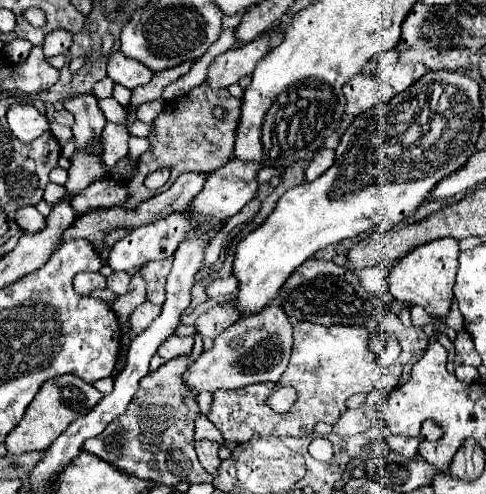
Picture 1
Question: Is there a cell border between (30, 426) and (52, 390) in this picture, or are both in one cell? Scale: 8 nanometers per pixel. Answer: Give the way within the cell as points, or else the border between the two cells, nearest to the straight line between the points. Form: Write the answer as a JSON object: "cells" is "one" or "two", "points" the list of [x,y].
{"cells":"one","points":[[49,413]]}

